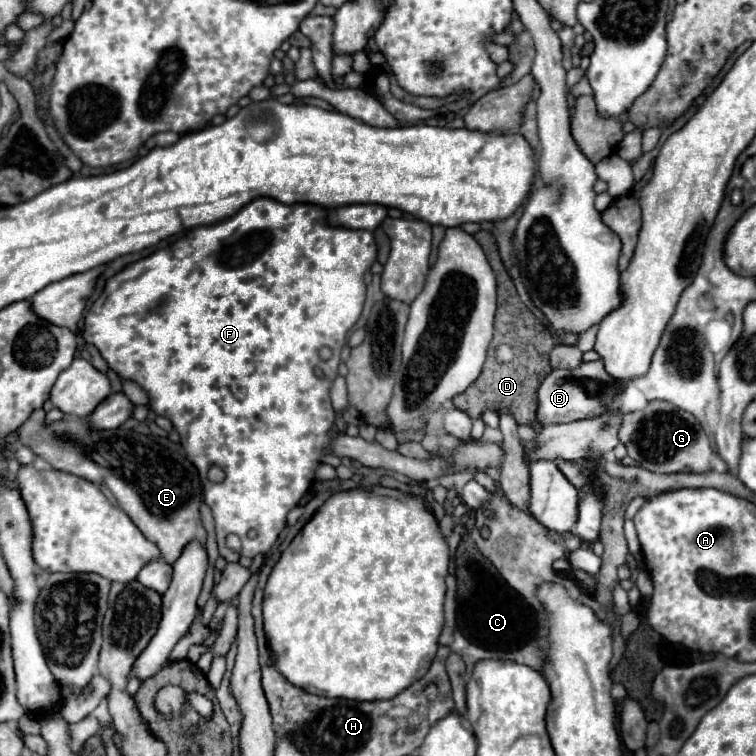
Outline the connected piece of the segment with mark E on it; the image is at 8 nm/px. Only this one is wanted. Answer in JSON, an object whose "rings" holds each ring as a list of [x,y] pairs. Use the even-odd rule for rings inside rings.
{"rings":[[[35,410],[17,430],[19,442],[29,446],[57,470],[75,474],[89,482],[107,484],[119,506],[129,514],[145,538],[159,546],[167,564],[175,564],[191,540],[205,546],[207,532],[199,516],[201,480],[181,448],[163,448],[149,436],[125,428],[115,432],[93,430],[87,422],[71,416],[65,416],[53,426],[43,426],[43,420],[45,410]]]}

